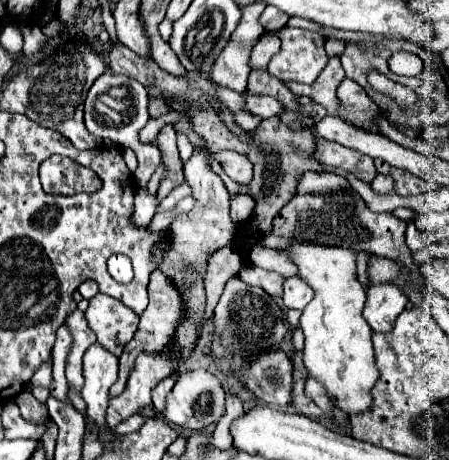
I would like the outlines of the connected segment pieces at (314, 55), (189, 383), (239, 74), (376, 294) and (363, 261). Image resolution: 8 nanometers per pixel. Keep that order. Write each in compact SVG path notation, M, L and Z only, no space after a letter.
M287 27L281 29L277 37L281 39L281 53L271 57L267 67L269 75L297 83L313 83L329 61L325 37Z
M205 369L199 371L191 371L191 373L183 373L177 377L175 387L171 389L171 393L167 395L167 403L163 409L163 417L187 431L203 431L209 425L215 425L225 413L225 393L221 389L221 383L217 381L215 375L211 375Z
M257 1L253 5L245 5L241 9L241 21L231 35L231 41L227 43L227 49L219 55L219 61L215 61L215 69L211 71L211 79L227 89L233 89L237 93L243 93L247 89L247 77L251 73L249 69L249 53L257 39L263 35L263 27L259 25L259 17L265 9L263 1Z
M381 283L367 291L363 317L375 333L389 333L407 303L407 297L403 297L395 285Z
M359 253L359 255L357 255L357 279L359 279L359 283L361 283L365 289L369 289L369 287L373 285L373 283L369 281L369 277L367 277L369 259L371 259L371 253Z

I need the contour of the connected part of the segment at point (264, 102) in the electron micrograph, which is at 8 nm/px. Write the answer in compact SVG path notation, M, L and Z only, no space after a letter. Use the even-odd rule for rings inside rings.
M247 97L247 109L255 115L259 115L261 119L271 119L271 117L281 117L283 115L283 105L279 101L275 101L273 97Z

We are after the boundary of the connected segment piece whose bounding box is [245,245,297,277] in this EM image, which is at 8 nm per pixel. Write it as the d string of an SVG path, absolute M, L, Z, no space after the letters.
M255 245L255 249L251 249L245 257L253 265L257 265L257 267L265 270L281 273L283 277L297 275L297 265L291 261L291 257L284 250L278 251L269 249L265 245Z

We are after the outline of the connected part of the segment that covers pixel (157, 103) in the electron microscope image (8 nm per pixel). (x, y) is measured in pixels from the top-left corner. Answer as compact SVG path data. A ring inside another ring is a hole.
M150 98L148 111L150 118L158 118L171 111L171 108L161 98Z

